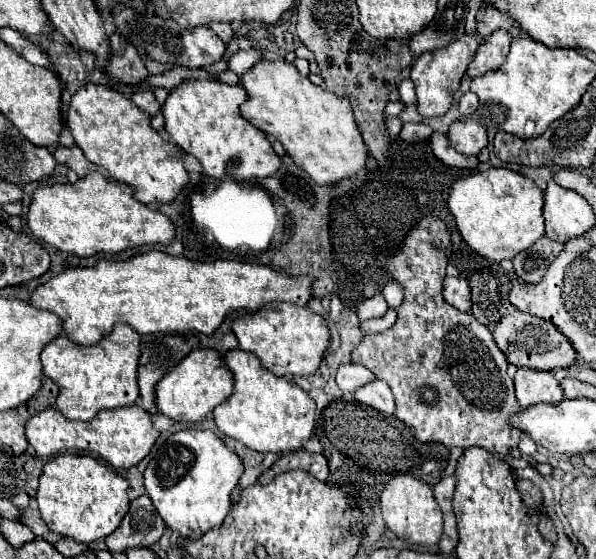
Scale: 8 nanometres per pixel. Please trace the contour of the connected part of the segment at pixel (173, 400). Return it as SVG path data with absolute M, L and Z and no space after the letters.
M194 349L156 385L158 409L174 421L196 423L208 417L216 405L226 401L234 389L234 377L228 367L222 365L222 353L216 349Z

